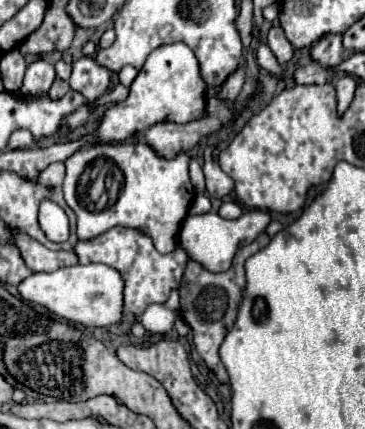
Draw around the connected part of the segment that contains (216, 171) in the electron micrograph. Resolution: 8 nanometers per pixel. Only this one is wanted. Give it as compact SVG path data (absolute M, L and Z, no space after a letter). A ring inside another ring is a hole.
M208 146L204 151L204 176L206 176L206 192L214 198L224 198L232 192L234 180L222 172L222 168L212 160L213 146Z

